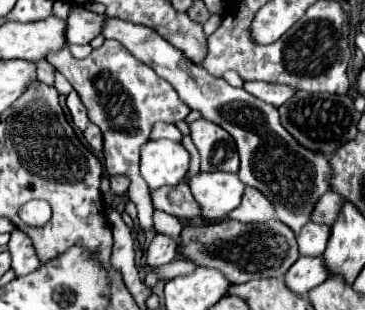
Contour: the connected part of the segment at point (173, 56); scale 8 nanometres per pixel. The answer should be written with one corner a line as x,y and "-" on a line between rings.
109,18
103,28
105,38
121,42
135,58
151,66
161,78
173,84
179,98
191,108
199,110
201,116
217,126
225,128
237,142
241,166
239,180
245,186
257,188
275,208
275,218
287,224
297,236
299,230
311,222
311,212
319,198
331,190
331,164
321,152
303,148
279,122
279,112
275,106
251,96
243,88
233,88
223,78
211,76
203,66
189,62
179,50
175,50
165,38
143,24
123,22

